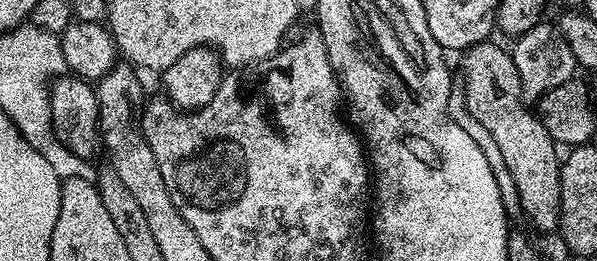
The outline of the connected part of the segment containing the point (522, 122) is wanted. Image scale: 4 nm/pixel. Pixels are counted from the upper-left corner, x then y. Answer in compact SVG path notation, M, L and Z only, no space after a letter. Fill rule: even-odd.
M491 40L472 46L463 54L464 57L464 93L468 96L466 113L471 116L490 135L494 147L498 147L498 155L502 155L502 163L514 179L514 187L518 191L520 206L524 212L523 220L529 221L540 233L548 233L560 223L560 166L561 158L556 158L558 146L546 131L535 112L532 113L523 105L524 92L518 79L518 69L514 67L514 59L507 48L499 49Z

